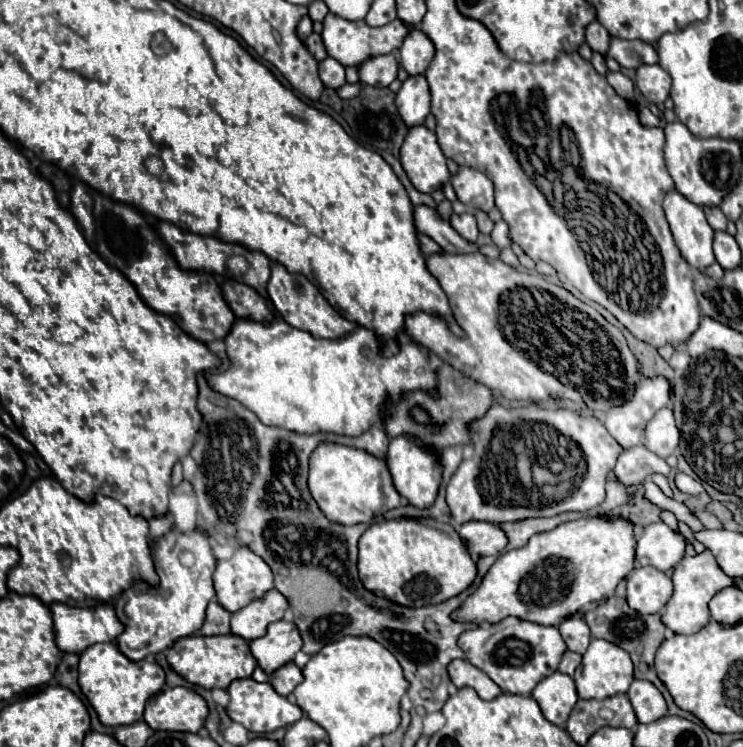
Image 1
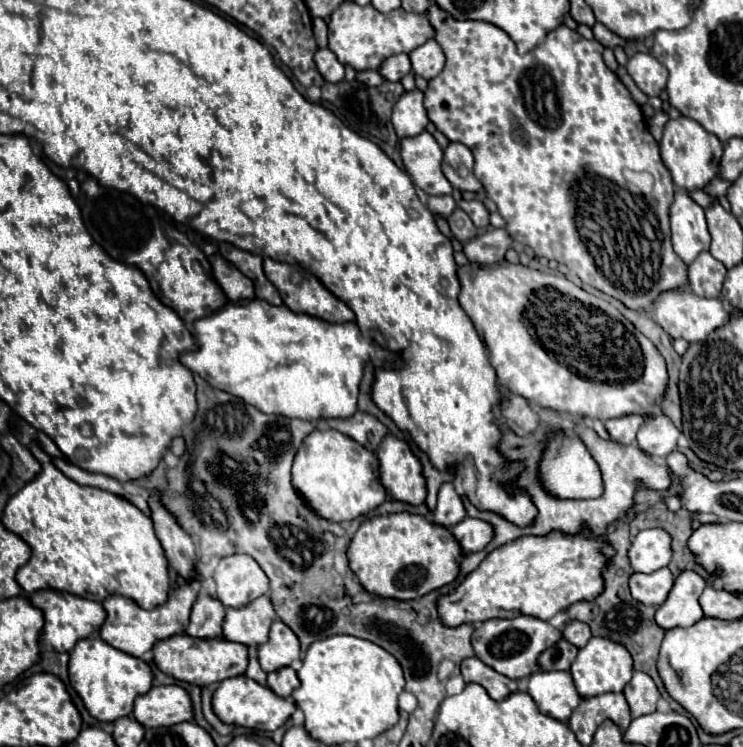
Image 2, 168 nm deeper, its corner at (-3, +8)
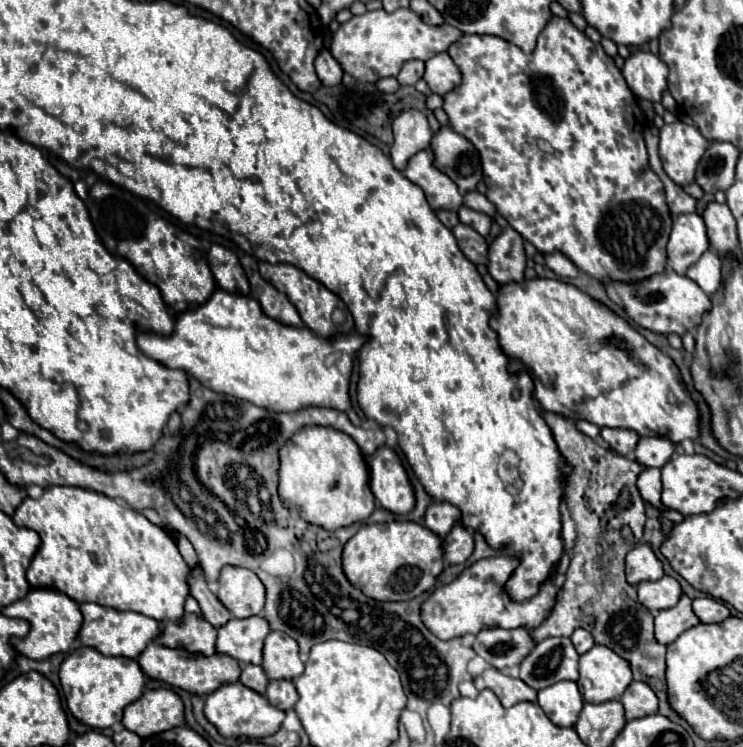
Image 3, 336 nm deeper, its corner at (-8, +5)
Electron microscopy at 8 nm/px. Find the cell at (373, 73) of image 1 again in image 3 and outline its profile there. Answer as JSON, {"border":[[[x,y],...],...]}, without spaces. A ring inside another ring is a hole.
{"border":[[[408,60],[404,62],[400,74],[396,76],[400,84],[416,84],[424,74],[424,62],[420,60]]]}

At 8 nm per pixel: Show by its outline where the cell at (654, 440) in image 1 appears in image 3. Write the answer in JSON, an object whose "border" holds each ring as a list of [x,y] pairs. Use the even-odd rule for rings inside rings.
{"border":[[[648,436],[648,438],[640,438],[638,446],[636,446],[636,458],[642,466],[664,466],[664,462],[668,462],[668,458],[672,458],[676,452],[676,444],[670,438],[660,438],[660,436]]]}

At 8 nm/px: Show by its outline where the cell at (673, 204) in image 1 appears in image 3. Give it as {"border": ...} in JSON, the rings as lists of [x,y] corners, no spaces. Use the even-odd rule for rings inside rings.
{"border":[[[696,212],[680,214],[674,220],[668,242],[668,266],[676,274],[686,274],[686,270],[708,250],[708,246],[710,242],[704,220]]]}

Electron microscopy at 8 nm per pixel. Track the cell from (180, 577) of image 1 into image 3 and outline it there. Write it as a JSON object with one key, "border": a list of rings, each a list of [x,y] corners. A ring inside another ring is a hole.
{"border":[[[80,604],[80,610],[84,614],[84,624],[80,628],[80,642],[84,646],[96,648],[98,652],[102,652],[104,656],[126,656],[126,658],[138,658],[144,648],[152,642],[156,642],[156,638],[160,638],[160,620],[148,618],[144,614],[138,612],[120,612],[108,606],[100,606],[100,604]]]}

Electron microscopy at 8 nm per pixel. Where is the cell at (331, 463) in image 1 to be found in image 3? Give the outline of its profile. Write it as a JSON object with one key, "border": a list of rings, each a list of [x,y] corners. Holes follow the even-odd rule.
{"border":[[[306,426],[280,448],[278,494],[286,508],[296,508],[306,522],[326,530],[366,520],[376,508],[372,490],[368,490],[368,468],[358,444],[330,426]]]}

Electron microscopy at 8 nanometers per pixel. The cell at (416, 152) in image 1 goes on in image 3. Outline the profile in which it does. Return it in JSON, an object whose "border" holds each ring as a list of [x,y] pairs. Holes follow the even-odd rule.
{"border":[[[430,148],[420,150],[420,154],[414,154],[408,160],[404,176],[424,190],[432,210],[458,210],[462,206],[462,194],[458,192],[458,186],[444,172],[436,170]]]}

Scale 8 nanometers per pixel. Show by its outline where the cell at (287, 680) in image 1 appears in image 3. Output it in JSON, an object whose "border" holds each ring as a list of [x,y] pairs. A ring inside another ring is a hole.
{"border":[[[270,680],[266,698],[282,710],[290,710],[298,702],[298,692],[292,680]]]}

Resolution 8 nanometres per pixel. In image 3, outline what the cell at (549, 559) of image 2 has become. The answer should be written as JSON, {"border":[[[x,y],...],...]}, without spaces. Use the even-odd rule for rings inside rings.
{"border":[[[500,554],[492,558],[478,560],[476,564],[468,566],[454,582],[436,588],[430,598],[422,604],[422,622],[426,624],[432,634],[436,634],[442,640],[458,638],[464,634],[478,634],[484,628],[518,628],[524,626],[528,630],[534,630],[548,618],[552,612],[552,606],[556,604],[556,594],[560,588],[554,584],[554,576],[540,584],[540,590],[536,596],[516,602],[506,592],[506,582],[514,574],[520,560],[516,556]]]}

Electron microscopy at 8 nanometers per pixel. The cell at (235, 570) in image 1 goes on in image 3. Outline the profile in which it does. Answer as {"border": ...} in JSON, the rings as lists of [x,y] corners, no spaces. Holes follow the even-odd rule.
{"border":[[[224,566],[218,586],[218,600],[230,610],[234,618],[248,618],[264,610],[266,588],[252,570]]]}

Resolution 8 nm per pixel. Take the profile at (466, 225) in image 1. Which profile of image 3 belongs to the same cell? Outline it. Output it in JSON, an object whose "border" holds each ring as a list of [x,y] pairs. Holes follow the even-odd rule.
{"border":[[[460,222],[458,226],[452,228],[452,234],[456,236],[460,250],[464,252],[464,256],[470,262],[474,262],[474,264],[486,264],[488,244],[486,244],[486,240],[476,230],[472,230],[470,226],[466,226],[466,224]]]}

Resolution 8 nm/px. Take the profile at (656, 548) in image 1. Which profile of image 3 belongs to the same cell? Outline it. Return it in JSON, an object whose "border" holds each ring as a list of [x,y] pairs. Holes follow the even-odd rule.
{"border":[[[650,544],[634,546],[626,556],[626,578],[630,584],[638,584],[644,580],[660,580],[664,576],[662,562],[654,554]]]}

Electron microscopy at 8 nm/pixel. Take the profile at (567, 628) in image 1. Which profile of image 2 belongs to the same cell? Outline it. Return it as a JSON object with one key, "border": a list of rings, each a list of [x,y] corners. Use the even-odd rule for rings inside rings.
{"border":[[[569,621],[567,625],[565,625],[565,629],[563,629],[563,637],[569,641],[569,643],[573,643],[575,647],[585,647],[587,645],[587,641],[593,637],[591,635],[591,629],[587,627],[587,623],[581,623],[581,621]]]}

